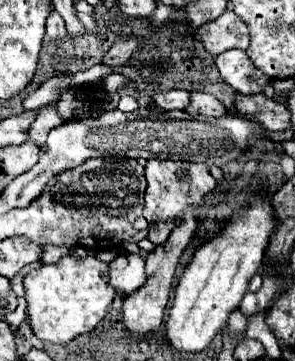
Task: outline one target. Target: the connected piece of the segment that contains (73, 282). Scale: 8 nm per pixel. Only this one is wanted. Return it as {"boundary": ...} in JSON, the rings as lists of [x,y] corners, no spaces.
{"boundary":[[[62,256],[56,264],[42,264],[40,268],[30,270],[24,278],[24,290],[34,334],[40,340],[64,344],[94,330],[116,296],[116,290],[108,282],[110,266],[96,256]]]}

